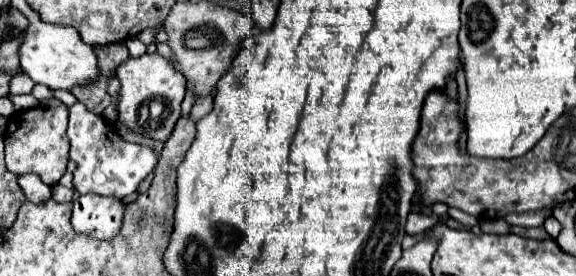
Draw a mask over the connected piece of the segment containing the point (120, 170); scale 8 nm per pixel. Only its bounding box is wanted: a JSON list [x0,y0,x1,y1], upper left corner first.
[67,102,159,198]

